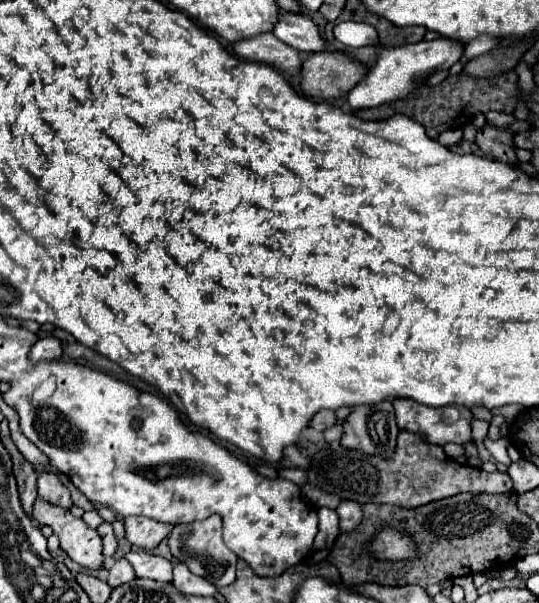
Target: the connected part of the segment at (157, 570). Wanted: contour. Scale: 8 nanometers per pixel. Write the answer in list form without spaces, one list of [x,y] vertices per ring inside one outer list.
[[[129,552],[125,558],[133,564],[137,578],[159,580],[165,584],[173,582],[173,562],[165,560],[163,556],[149,552]]]

